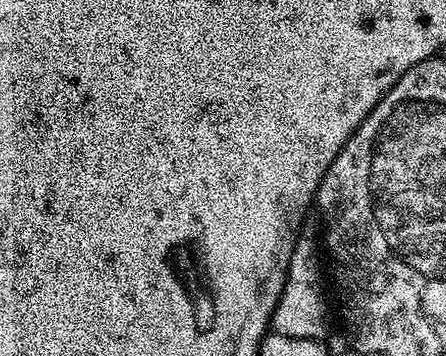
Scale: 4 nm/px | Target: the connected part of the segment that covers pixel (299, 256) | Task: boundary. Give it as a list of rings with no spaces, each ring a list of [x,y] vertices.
[[[304,236],[297,237],[296,243],[292,245],[292,255],[290,256],[290,264],[288,265],[288,275],[286,276],[286,280],[284,281],[284,287],[282,288],[282,292],[280,293],[280,299],[278,300],[278,304],[274,308],[274,312],[272,313],[272,321],[270,323],[271,329],[275,331],[277,334],[281,334],[282,336],[288,337],[298,337],[298,338],[312,338],[312,339],[323,339],[323,334],[328,330],[328,302],[324,299],[324,278],[320,275],[320,254],[322,258],[322,250],[319,246],[316,247],[316,242],[312,238],[304,238]]]

